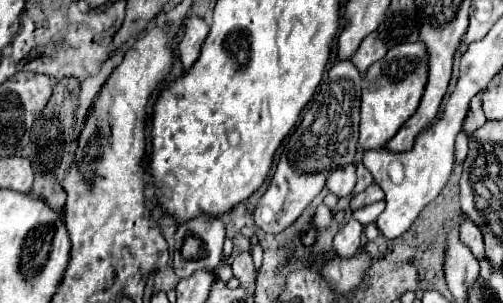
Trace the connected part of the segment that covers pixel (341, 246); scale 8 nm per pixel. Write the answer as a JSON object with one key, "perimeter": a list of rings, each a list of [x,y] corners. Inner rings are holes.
{"perimeter":[[[351,219],[337,235],[335,235],[335,253],[339,257],[353,257],[361,249],[361,233],[363,225],[355,219]]]}

